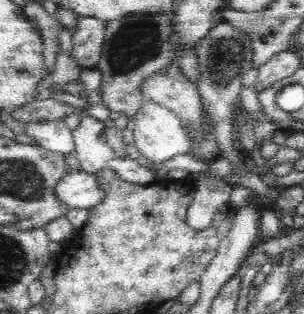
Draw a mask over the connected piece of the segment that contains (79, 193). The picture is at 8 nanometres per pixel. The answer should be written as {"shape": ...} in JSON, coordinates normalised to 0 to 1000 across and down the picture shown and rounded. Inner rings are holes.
{"shape":[[[237,545],[217,551],[181,592],[181,615],[197,643],[237,662],[309,662],[349,631],[349,608],[329,602],[329,583],[316,557],[276,545]]]}

